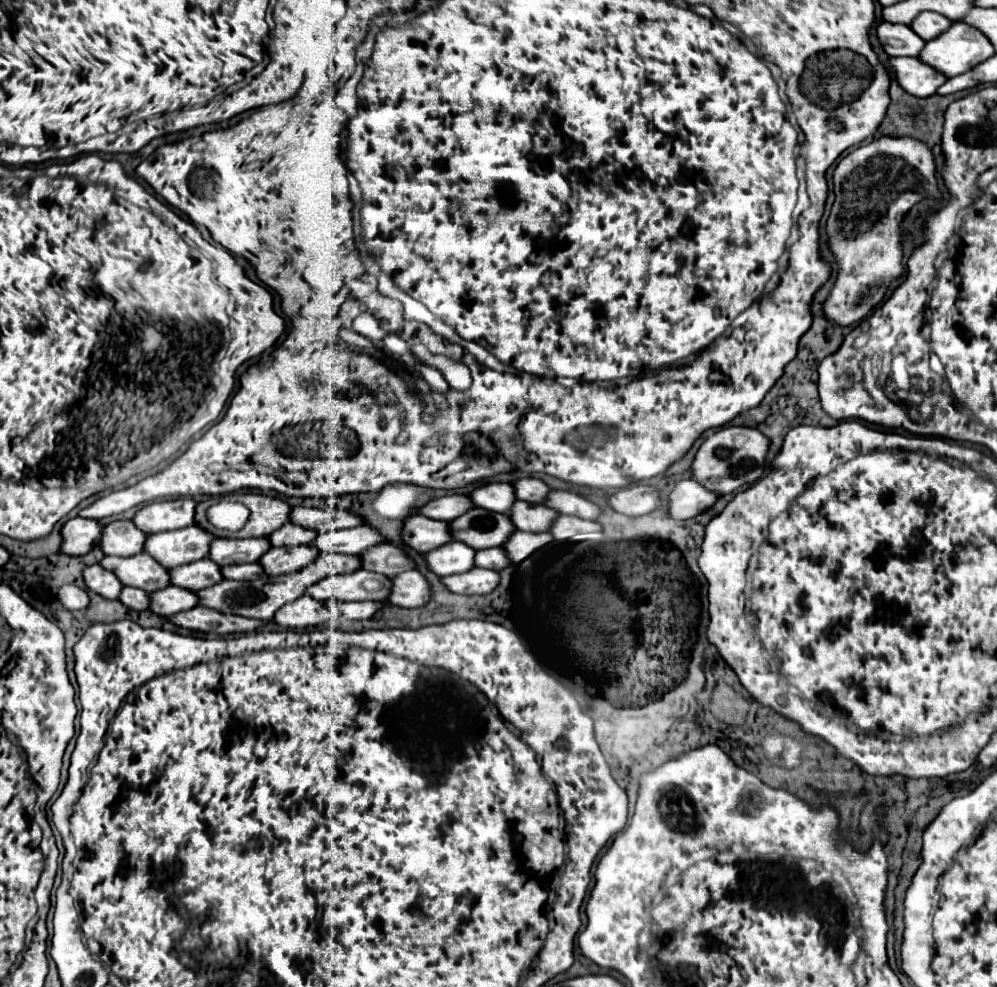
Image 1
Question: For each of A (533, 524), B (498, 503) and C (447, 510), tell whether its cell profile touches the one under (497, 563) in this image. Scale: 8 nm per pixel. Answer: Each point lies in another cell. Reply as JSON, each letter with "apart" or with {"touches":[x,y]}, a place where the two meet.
{"A":"apart","B":"apart","C":"apart"}

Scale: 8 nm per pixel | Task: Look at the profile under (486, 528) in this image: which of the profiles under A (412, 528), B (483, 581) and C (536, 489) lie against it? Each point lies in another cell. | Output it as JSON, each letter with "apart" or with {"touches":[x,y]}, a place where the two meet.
{"A":{"touches":[452,531]},"B":"apart","C":"apart"}

